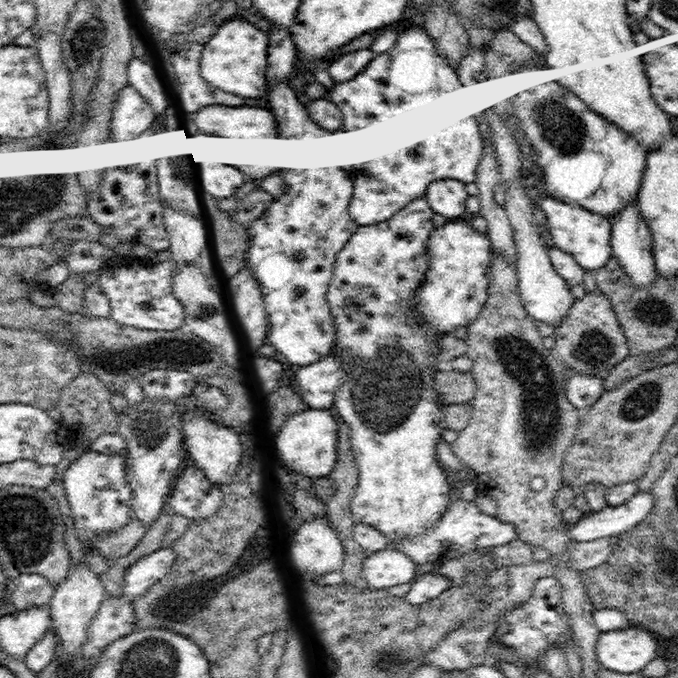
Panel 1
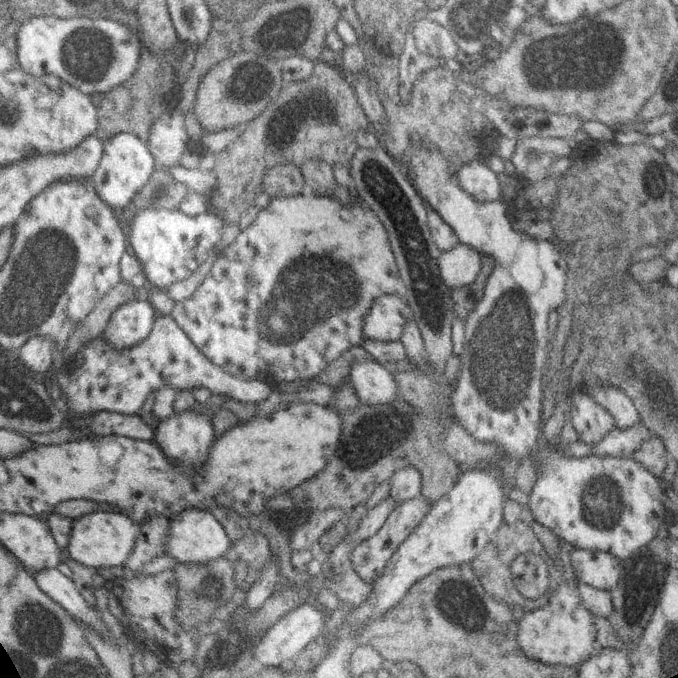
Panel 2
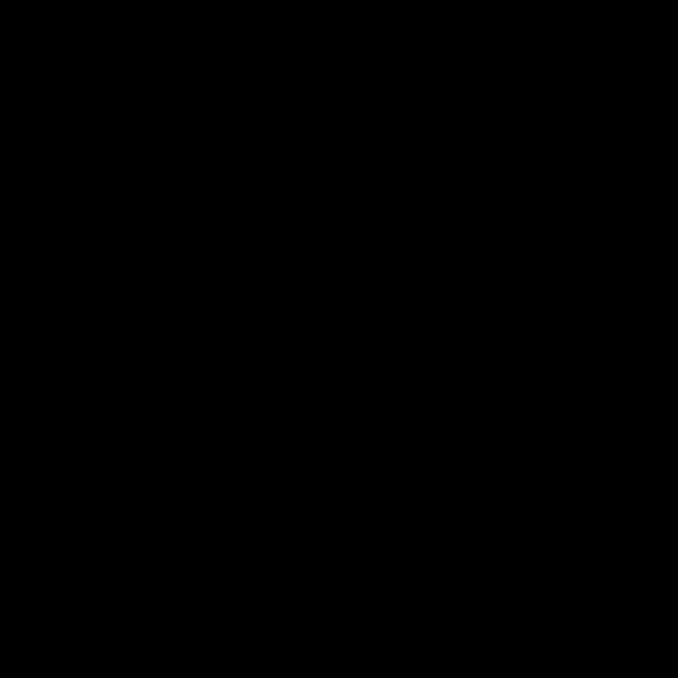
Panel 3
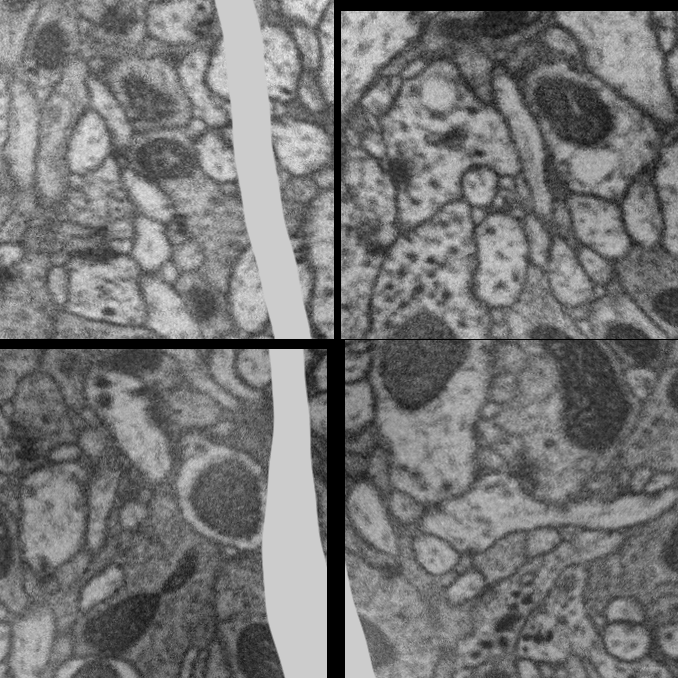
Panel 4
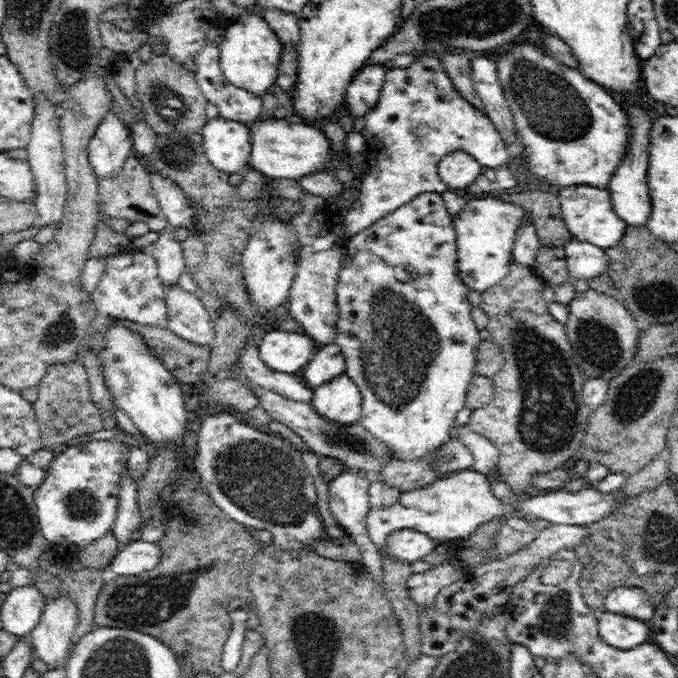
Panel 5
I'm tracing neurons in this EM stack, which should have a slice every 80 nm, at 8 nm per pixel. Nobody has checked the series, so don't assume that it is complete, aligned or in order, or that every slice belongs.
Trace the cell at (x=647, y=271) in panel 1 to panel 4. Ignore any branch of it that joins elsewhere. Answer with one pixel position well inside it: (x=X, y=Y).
(x=643, y=218)

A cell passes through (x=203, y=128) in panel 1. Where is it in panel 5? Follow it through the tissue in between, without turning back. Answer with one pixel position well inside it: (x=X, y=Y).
(x=287, y=148)

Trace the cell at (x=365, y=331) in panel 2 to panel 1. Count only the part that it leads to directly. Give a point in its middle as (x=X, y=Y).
(x=306, y=443)

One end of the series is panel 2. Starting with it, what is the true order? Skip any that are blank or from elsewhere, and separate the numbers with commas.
2, 5, 4, 1

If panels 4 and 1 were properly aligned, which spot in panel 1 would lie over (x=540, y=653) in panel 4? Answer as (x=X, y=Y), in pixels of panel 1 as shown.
(x=514, y=660)

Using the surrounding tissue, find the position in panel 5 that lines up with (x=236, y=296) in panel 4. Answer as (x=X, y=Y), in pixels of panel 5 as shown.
(x=247, y=294)

